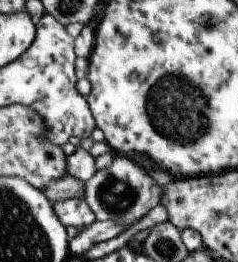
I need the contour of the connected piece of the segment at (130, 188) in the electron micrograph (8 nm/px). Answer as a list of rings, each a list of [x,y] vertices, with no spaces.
[[[113,153],[112,163],[108,168],[95,171],[94,175],[84,182],[82,198],[94,212],[97,221],[113,221],[123,229],[139,220],[146,213],[147,207],[159,204],[161,186],[128,156]]]

